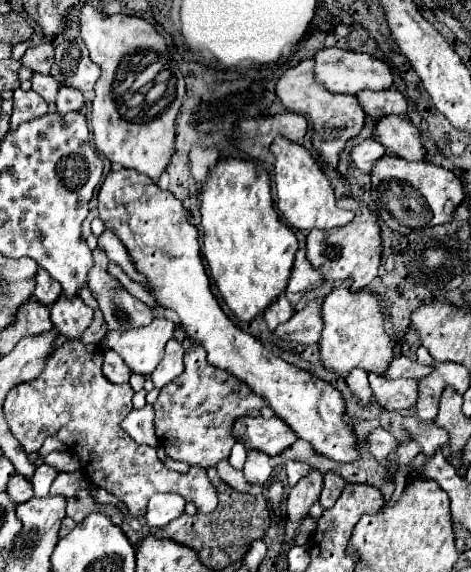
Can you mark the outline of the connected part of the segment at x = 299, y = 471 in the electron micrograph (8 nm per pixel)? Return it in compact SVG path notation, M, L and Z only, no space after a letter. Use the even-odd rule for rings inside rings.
M286 461L284 467L286 467L286 475L288 475L290 485L296 485L310 471L310 467L306 463L300 463L300 461Z

